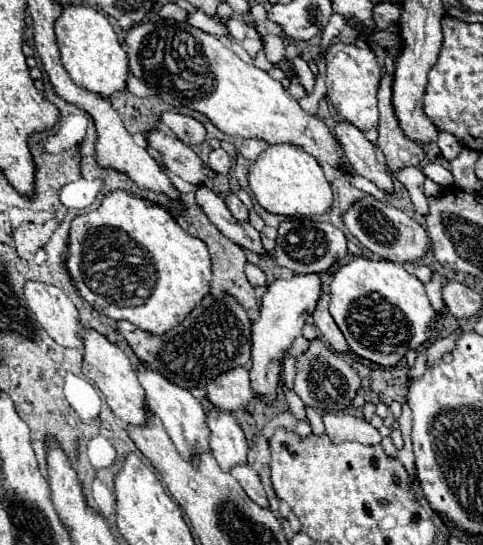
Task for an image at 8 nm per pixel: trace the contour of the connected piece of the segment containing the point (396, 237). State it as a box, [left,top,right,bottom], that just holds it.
[343,197,429,263]

